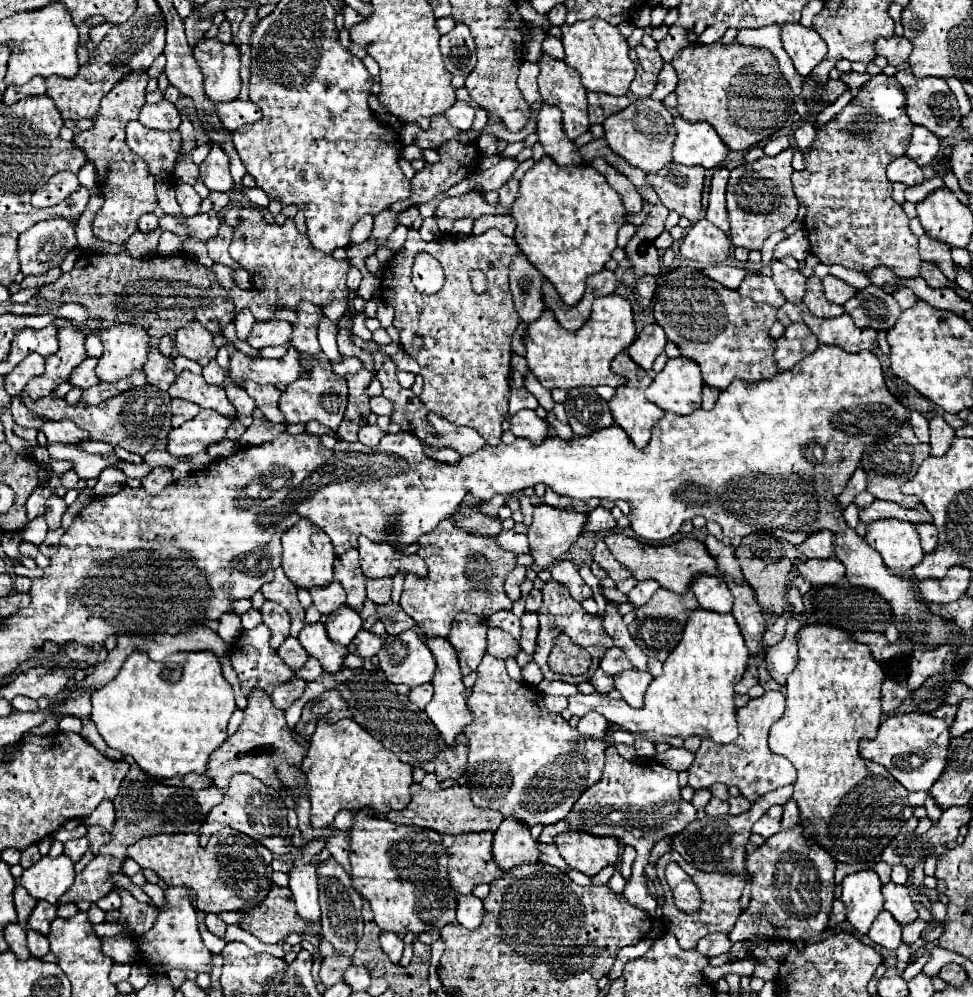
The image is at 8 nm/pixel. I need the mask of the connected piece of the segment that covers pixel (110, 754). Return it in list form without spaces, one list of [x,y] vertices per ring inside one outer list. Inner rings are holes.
[[[84,719],[84,723],[82,723],[82,737],[84,737],[90,745],[94,745],[102,755],[106,755],[108,759],[114,759],[114,761],[116,761],[116,759],[122,759],[122,753],[118,753],[118,751],[106,747],[106,743],[104,743],[104,739],[100,737],[100,733],[96,731],[92,719]]]

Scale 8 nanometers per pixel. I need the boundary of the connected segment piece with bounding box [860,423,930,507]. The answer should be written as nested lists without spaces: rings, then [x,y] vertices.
[[[906,423],[906,427],[902,427],[902,431],[894,433],[894,435],[884,435],[878,437],[876,443],[872,443],[870,447],[866,447],[860,467],[864,467],[864,471],[868,471],[868,493],[872,493],[876,499],[888,499],[888,501],[896,501],[898,505],[904,507],[918,507],[920,501],[916,497],[910,495],[902,495],[900,485],[904,481],[908,481],[908,473],[916,473],[920,463],[930,457],[930,443],[920,443],[918,437],[914,437],[912,427]]]

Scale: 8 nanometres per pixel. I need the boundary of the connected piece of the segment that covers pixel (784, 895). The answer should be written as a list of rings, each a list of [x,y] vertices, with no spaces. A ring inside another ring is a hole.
[[[802,823],[772,835],[748,853],[746,869],[752,875],[752,901],[728,933],[732,941],[750,939],[758,931],[772,941],[810,941],[826,929],[834,901],[836,861],[818,843],[810,843],[802,835]]]

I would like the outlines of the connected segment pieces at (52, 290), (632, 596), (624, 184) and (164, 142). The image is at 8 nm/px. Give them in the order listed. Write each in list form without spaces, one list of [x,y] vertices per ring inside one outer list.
[[[84,253],[72,271],[62,273],[58,281],[40,289],[44,299],[62,303],[82,303],[90,309],[90,329],[110,329],[116,321],[142,325],[150,337],[174,335],[188,321],[200,321],[214,335],[234,319],[234,305],[228,293],[218,285],[210,267],[204,267],[188,255],[136,259],[128,253]]]
[[[644,581],[644,583],[638,583],[630,593],[628,593],[628,599],[630,603],[634,605],[644,605],[650,601],[650,597],[660,589],[660,583],[658,581]]]
[[[594,159],[590,165],[594,169],[598,169],[608,179],[608,183],[620,193],[622,203],[624,203],[624,207],[626,207],[626,211],[630,215],[640,213],[640,209],[642,209],[642,197],[638,195],[638,191],[634,189],[634,185],[622,173],[618,173],[616,169],[612,169],[604,159]]]
[[[130,121],[126,125],[126,143],[136,155],[146,161],[154,177],[172,177],[174,163],[182,145],[178,131],[154,131],[146,129],[140,121]]]

